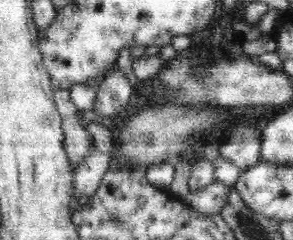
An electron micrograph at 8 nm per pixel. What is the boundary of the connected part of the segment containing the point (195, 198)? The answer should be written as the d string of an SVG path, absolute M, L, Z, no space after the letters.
M216 181L202 190L190 191L183 202L200 214L220 214L231 190L233 187Z

